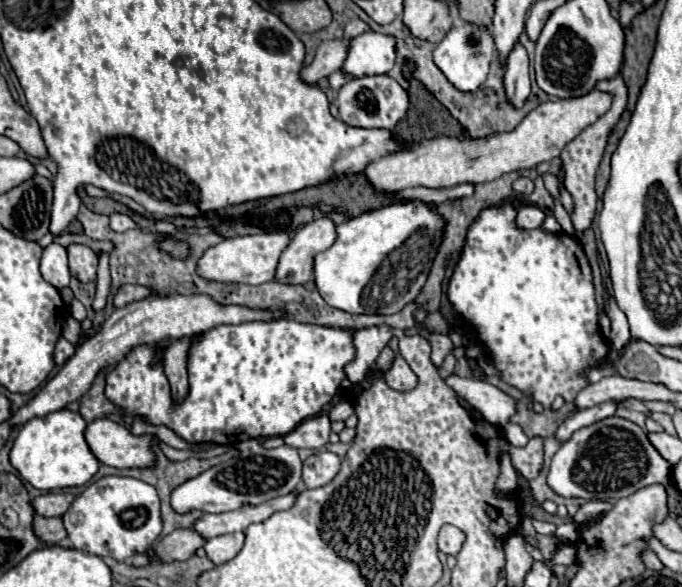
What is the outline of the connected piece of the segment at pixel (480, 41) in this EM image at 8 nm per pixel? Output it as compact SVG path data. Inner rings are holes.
M460 22L436 46L434 64L442 70L442 74L448 78L448 82L454 88L458 88L460 92L476 92L482 86L482 82L486 80L488 66L492 60L492 48L494 48L494 40L490 38L488 30L484 30L476 24L470 24L470 22Z

